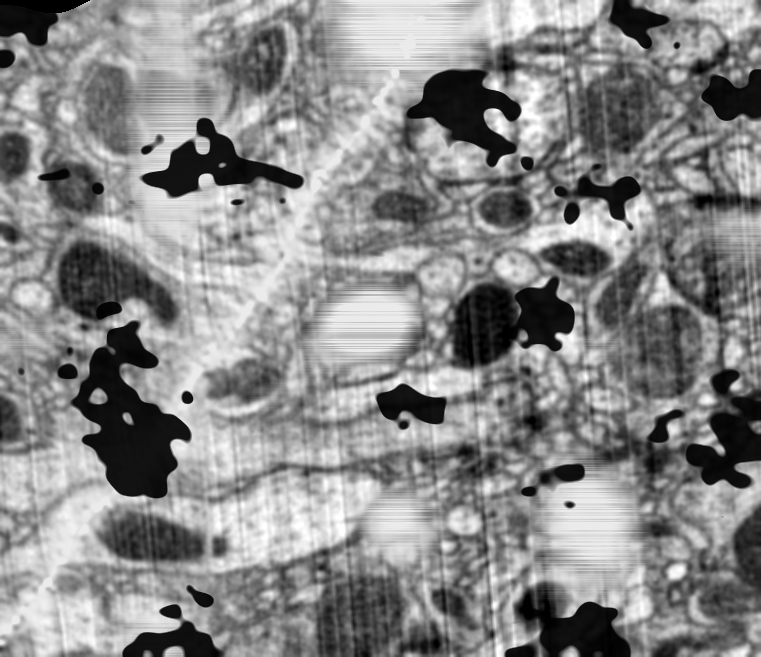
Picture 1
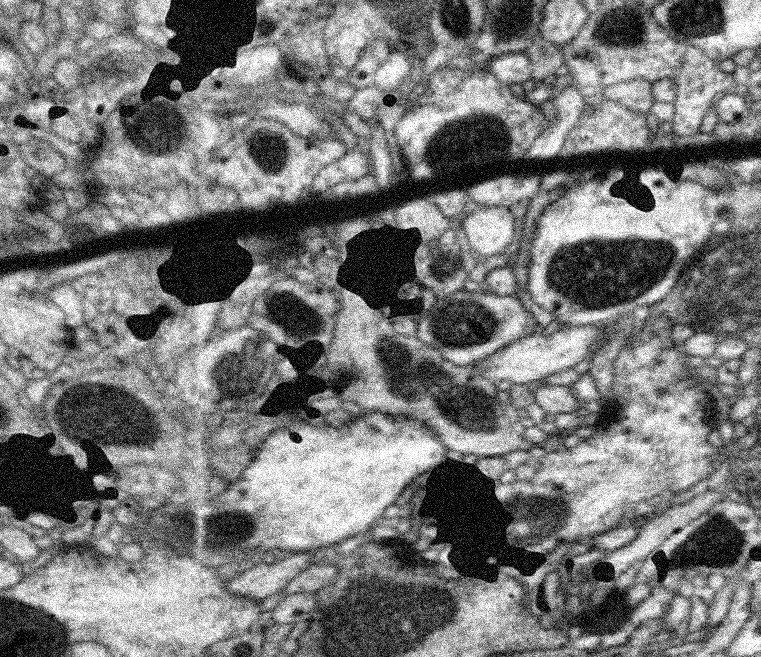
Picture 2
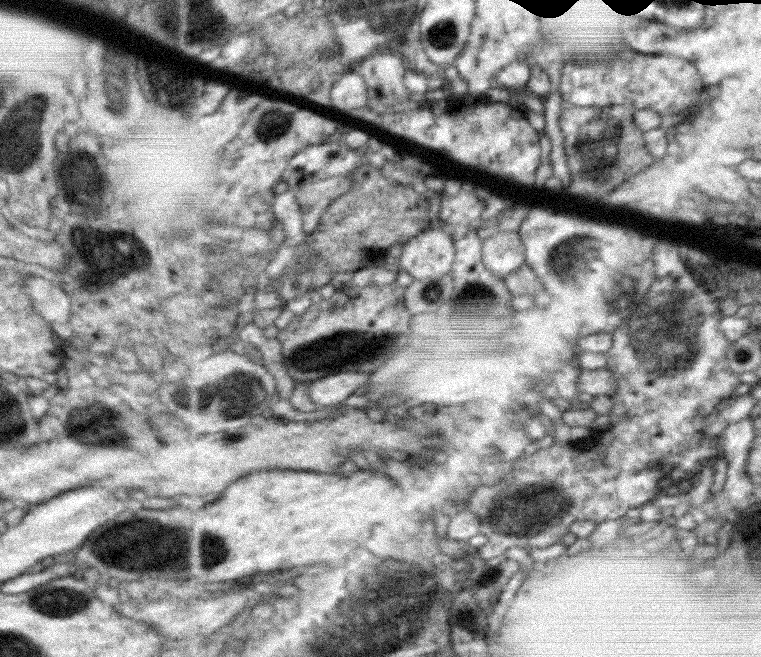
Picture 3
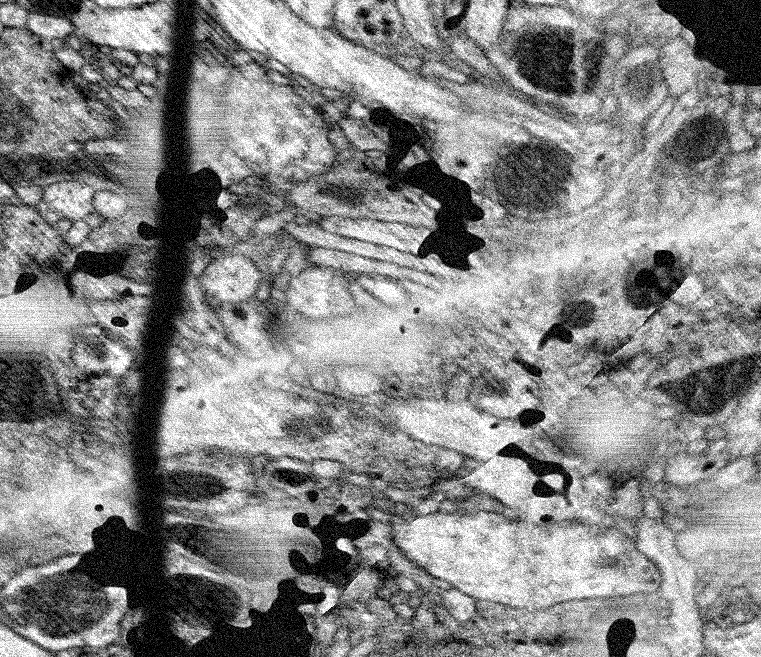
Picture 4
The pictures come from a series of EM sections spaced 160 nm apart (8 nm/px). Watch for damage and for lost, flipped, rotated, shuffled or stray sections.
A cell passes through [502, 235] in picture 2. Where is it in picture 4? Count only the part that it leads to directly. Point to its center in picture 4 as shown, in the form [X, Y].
[229, 279]

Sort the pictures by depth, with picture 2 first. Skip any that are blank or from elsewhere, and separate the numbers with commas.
2, 3, 1, 4

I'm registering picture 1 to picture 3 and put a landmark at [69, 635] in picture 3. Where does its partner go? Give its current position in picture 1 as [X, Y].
[82, 618]

